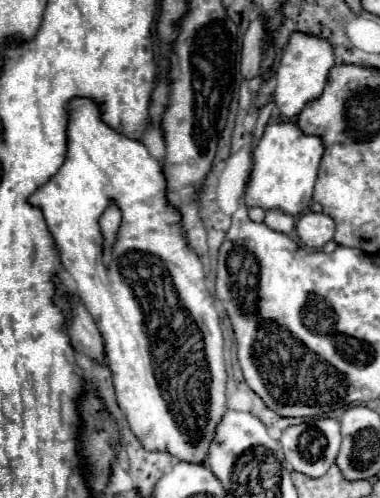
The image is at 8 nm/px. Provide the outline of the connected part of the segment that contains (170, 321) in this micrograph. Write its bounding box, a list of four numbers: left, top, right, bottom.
[29,99,227,461]

